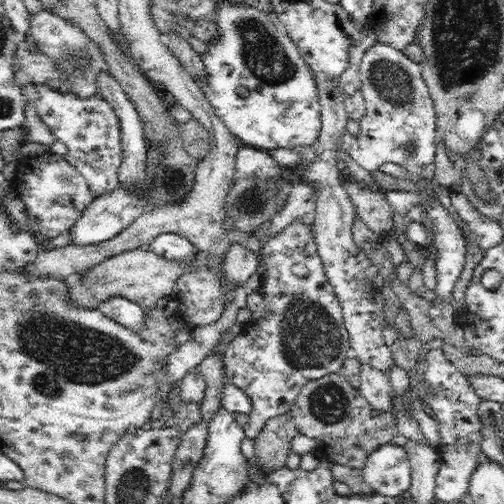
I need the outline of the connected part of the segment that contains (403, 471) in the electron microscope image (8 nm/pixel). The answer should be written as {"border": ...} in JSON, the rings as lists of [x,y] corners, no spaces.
{"border":[[[391,443],[378,447],[368,456],[363,477],[378,494],[403,495],[411,485],[411,464],[405,447]]]}

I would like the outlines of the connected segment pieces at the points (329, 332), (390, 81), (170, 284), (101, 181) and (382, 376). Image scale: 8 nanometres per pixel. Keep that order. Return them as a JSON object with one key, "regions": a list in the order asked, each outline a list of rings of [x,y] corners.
{"regions":[[[[310,218],[296,219],[294,224],[272,236],[262,246],[264,277],[260,294],[270,313],[259,320],[249,319],[241,333],[223,350],[225,374],[252,401],[249,422],[243,428],[246,437],[255,439],[268,419],[286,414],[296,400],[300,389],[310,380],[339,373],[352,353],[348,329],[343,325],[341,305],[323,268],[315,244]]],[[[377,40],[361,58],[359,77],[365,98],[365,114],[359,120],[358,135],[351,135],[344,130],[344,136],[340,140],[343,150],[348,152],[362,168],[370,172],[378,170],[386,162],[394,162],[406,168],[407,178],[412,182],[424,180],[424,166],[434,163],[437,132],[434,101],[422,78],[420,65],[407,57],[404,52]]],[[[134,249],[100,262],[100,265],[94,266],[82,278],[74,277],[69,280],[68,295],[76,307],[84,309],[97,309],[110,298],[121,297],[138,304],[142,310],[148,312],[157,306],[160,299],[172,294],[176,281],[187,270],[186,263],[168,261],[150,249]]],[[[31,82],[21,89],[25,100],[31,100],[53,136],[67,147],[65,159],[86,179],[94,198],[115,190],[119,185],[117,174],[122,160],[122,145],[120,121],[112,105],[100,95],[80,98],[73,92]]],[[[360,364],[360,382],[358,383],[360,394],[364,396],[374,410],[378,410],[383,414],[388,413],[390,406],[392,406],[390,392],[393,390],[389,374],[380,371],[380,369]]]]}

